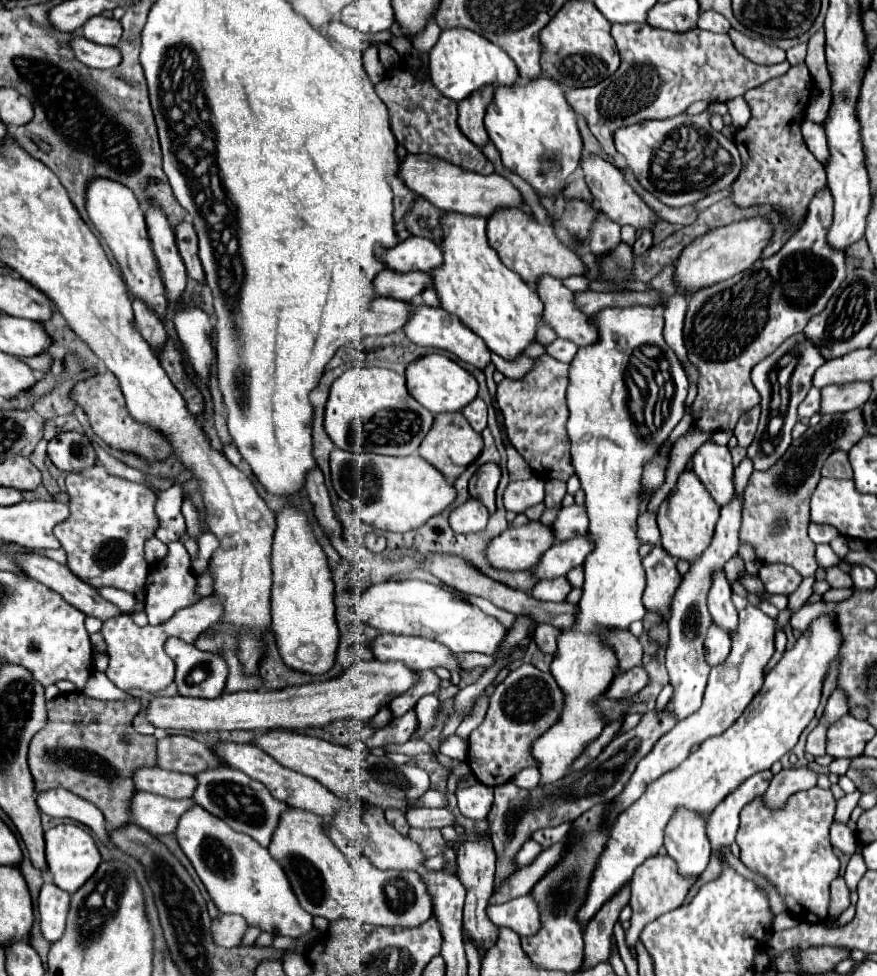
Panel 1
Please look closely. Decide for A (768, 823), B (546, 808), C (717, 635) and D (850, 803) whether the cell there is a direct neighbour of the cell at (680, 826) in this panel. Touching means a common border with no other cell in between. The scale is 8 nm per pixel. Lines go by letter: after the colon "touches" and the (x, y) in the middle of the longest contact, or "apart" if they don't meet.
A: apart
B: apart
C: apart
D: apart

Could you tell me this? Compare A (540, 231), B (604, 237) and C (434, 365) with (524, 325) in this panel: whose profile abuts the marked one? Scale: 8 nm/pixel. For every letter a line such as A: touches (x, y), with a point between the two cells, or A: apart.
A: touches (502, 261)
B: apart
C: apart

